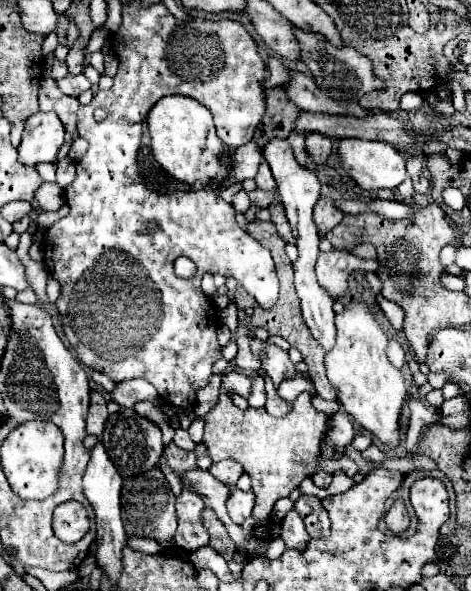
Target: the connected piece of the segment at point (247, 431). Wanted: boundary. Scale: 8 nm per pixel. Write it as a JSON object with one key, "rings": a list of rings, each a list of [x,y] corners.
{"rings":[[[299,394],[297,400],[293,402],[293,412],[289,412],[285,418],[273,418],[267,414],[265,408],[239,410],[237,406],[231,406],[229,398],[221,398],[219,404],[203,420],[205,420],[203,444],[209,448],[211,460],[219,462],[231,458],[235,462],[241,462],[241,466],[251,476],[251,486],[257,496],[253,508],[255,518],[253,534],[259,536],[257,540],[261,542],[255,554],[263,556],[267,544],[273,540],[263,538],[269,536],[269,528],[265,528],[267,524],[263,522],[271,518],[273,504],[279,498],[289,496],[289,492],[297,488],[303,482],[303,478],[309,478],[319,470],[317,456],[321,452],[319,448],[327,432],[327,416],[313,408],[309,394]]]}

